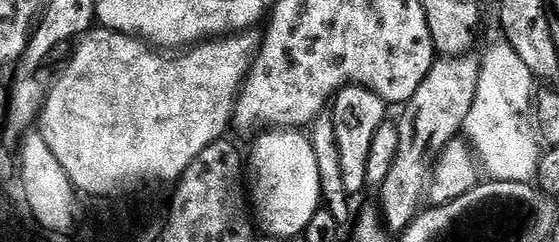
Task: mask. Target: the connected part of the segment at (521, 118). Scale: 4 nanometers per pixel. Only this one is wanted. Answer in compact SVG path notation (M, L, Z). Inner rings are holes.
M507 43L496 45L484 57L484 62L478 65L480 78L474 95L474 107L470 107L470 115L464 121L463 136L472 140L476 153L482 164L488 168L488 177L498 181L531 182L537 176L542 142L534 124L534 98L537 96L537 78L532 71L522 63L514 47Z

